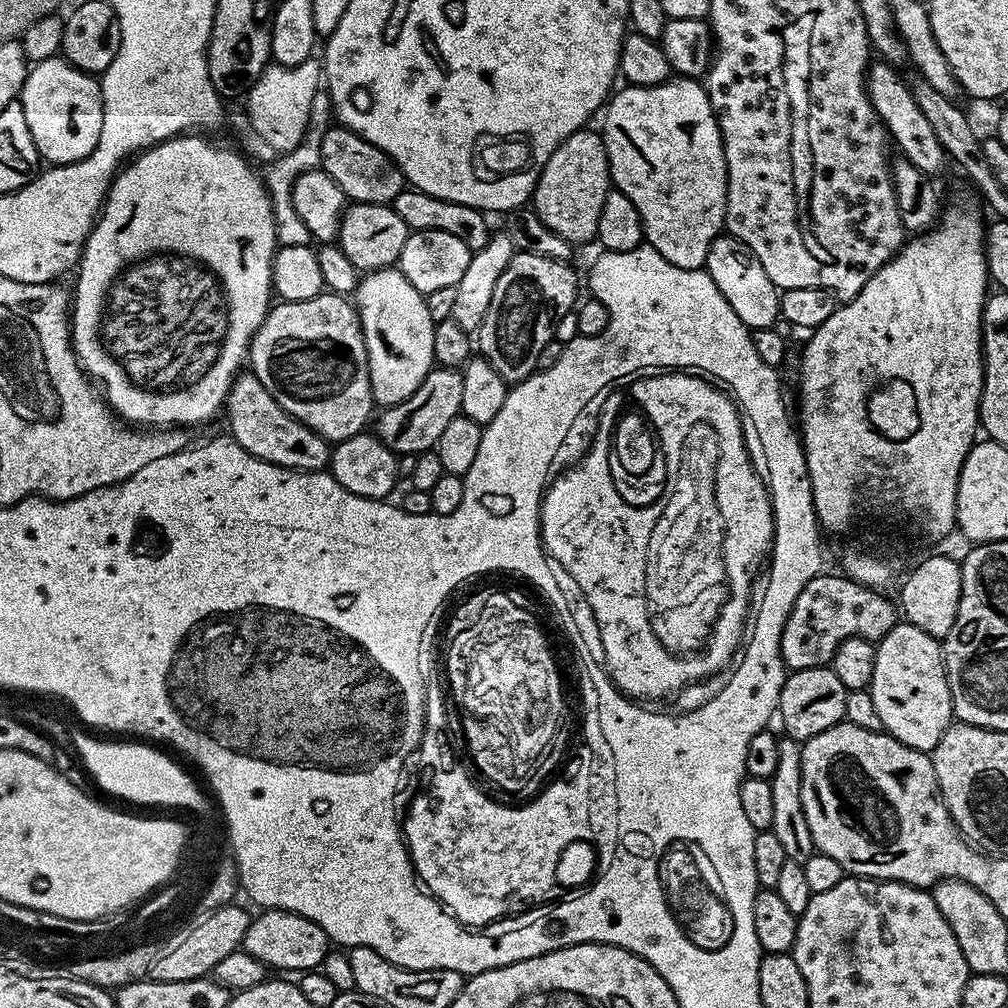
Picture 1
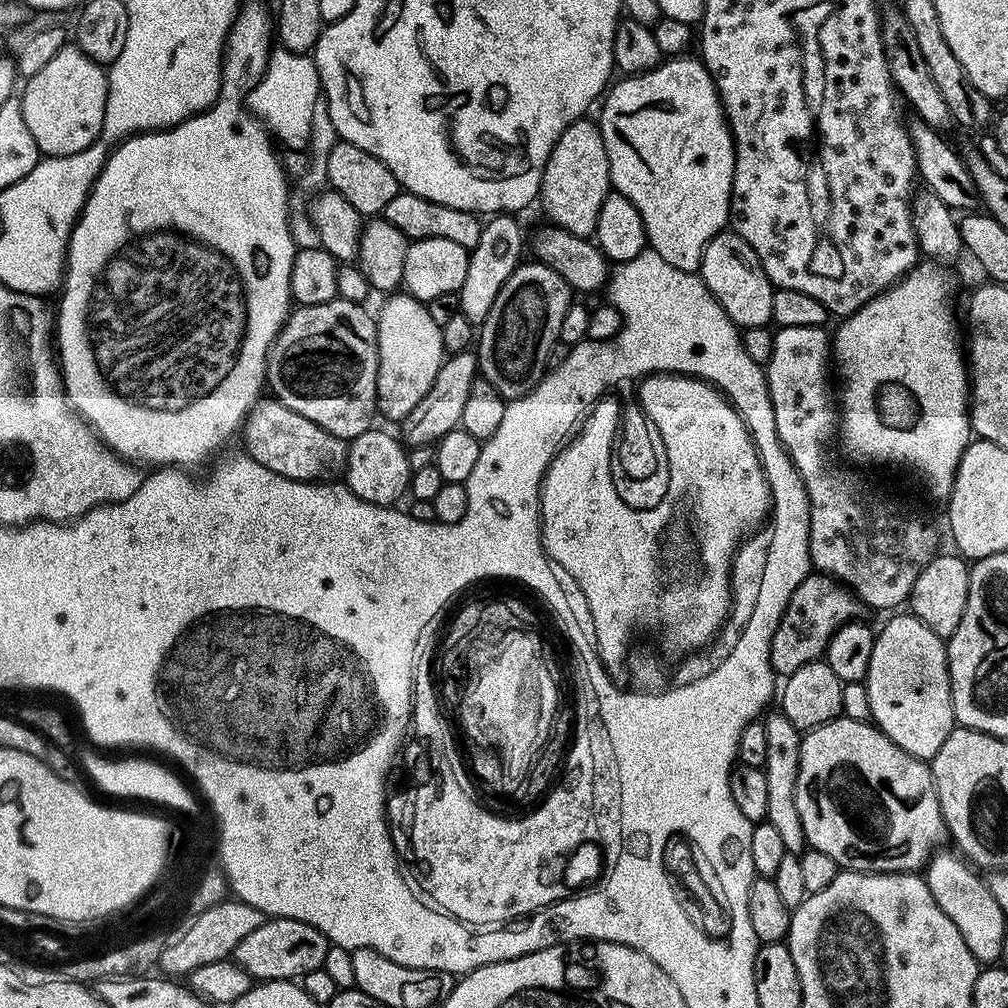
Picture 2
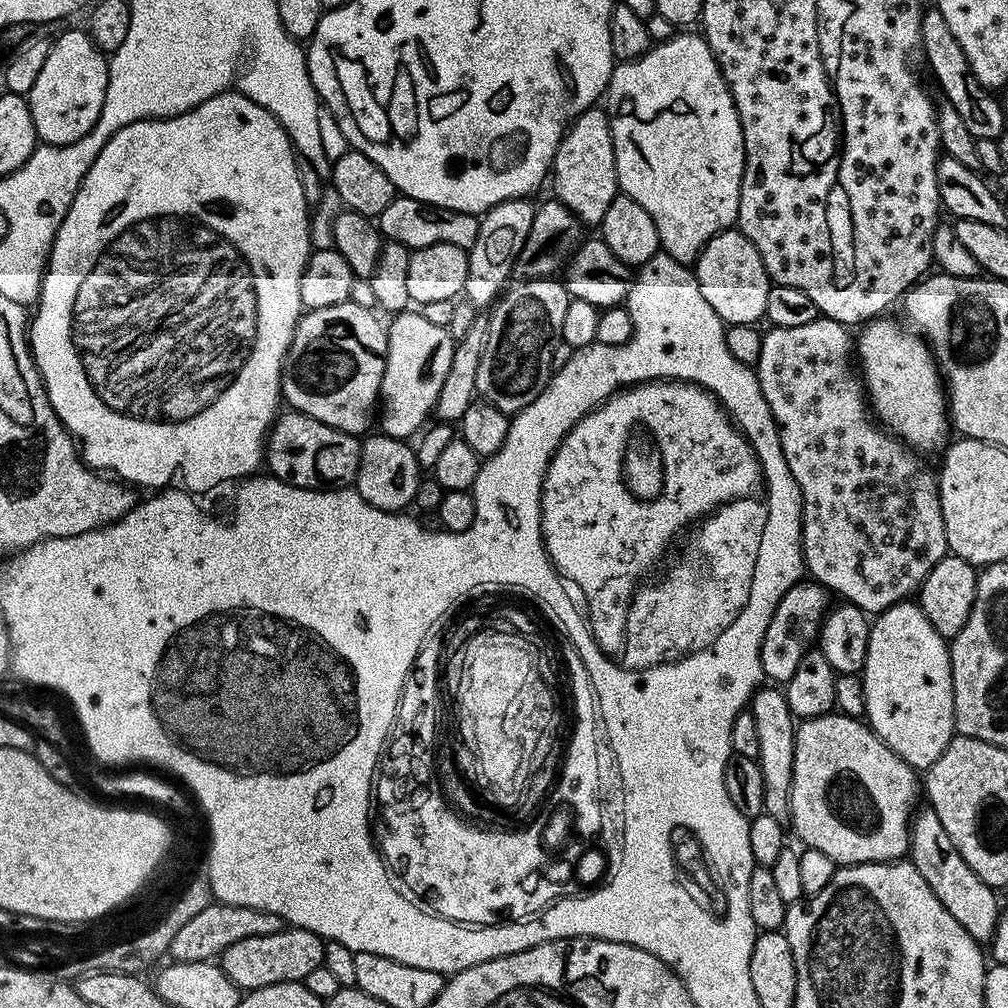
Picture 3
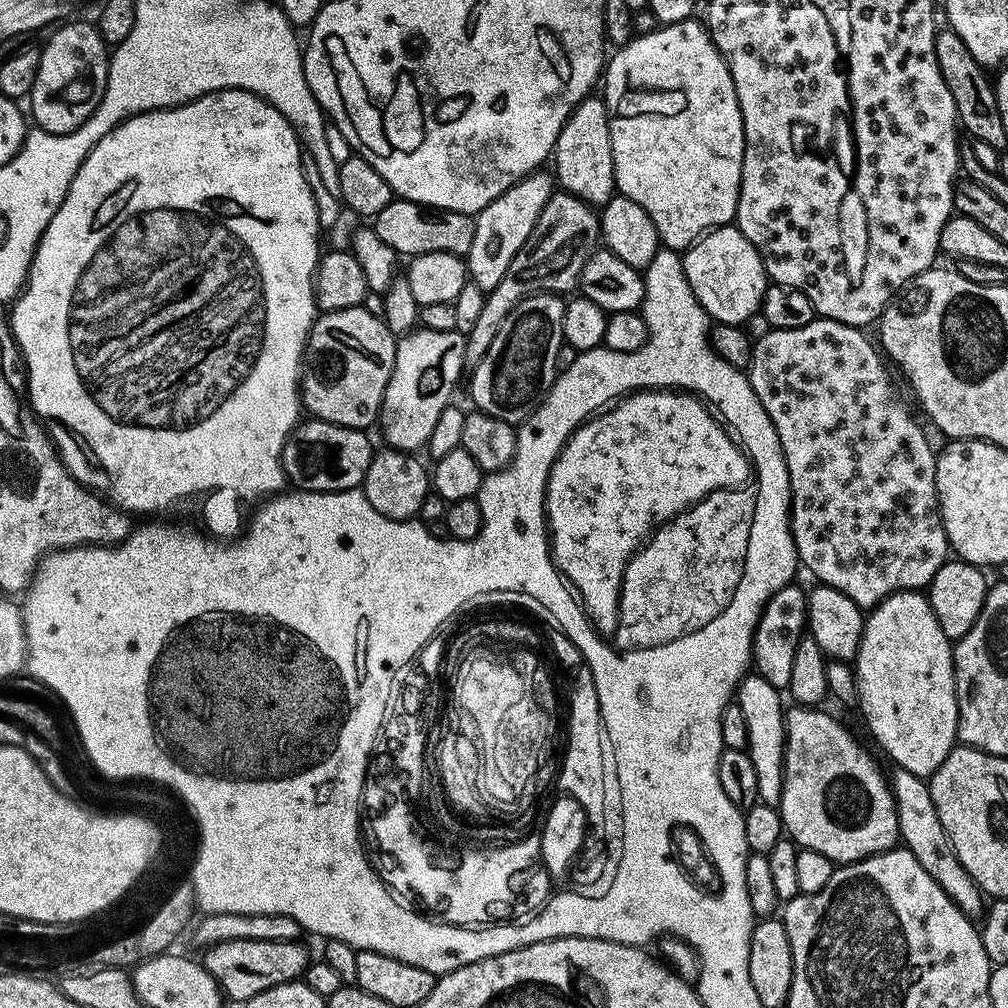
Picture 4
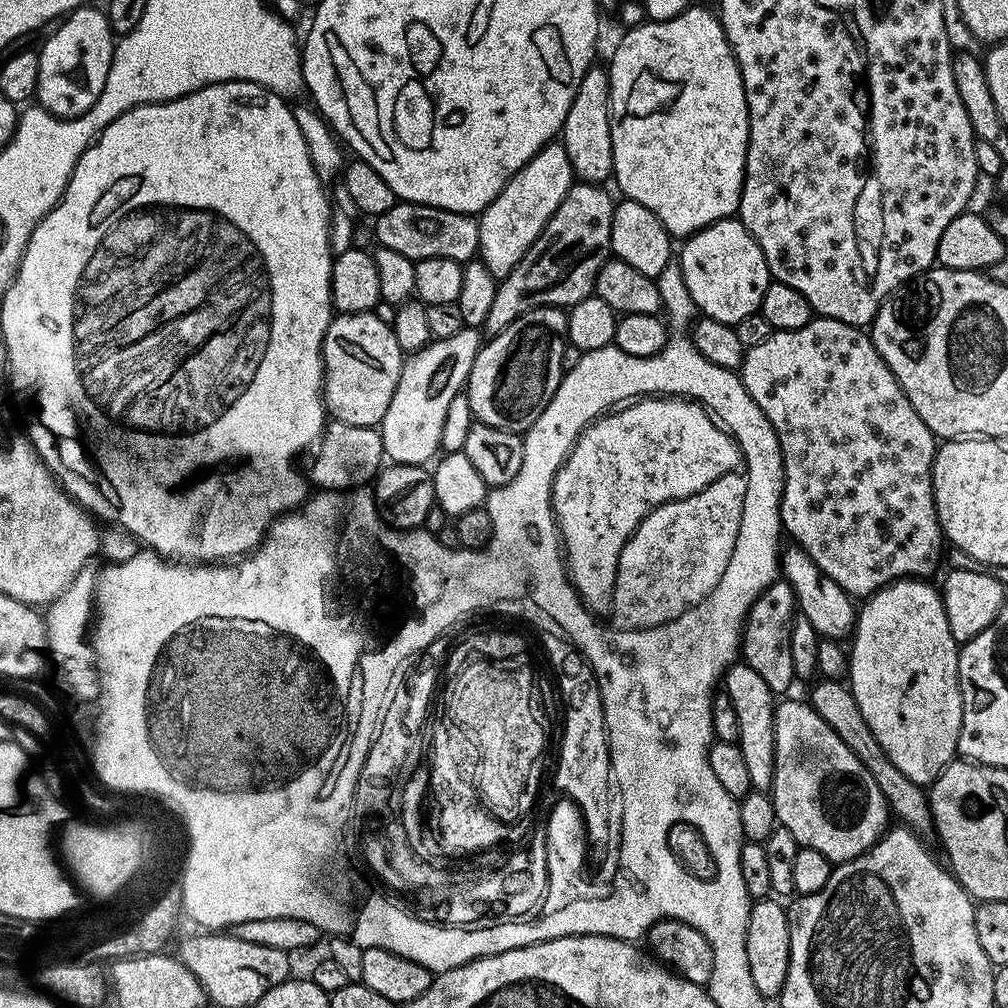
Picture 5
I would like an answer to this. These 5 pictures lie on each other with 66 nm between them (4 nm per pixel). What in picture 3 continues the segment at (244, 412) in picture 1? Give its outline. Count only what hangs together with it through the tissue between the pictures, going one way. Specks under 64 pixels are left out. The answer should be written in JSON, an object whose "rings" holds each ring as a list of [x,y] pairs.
{"rings":[[[284,410],[277,415],[273,425],[268,429],[266,437],[266,468],[271,475],[282,482],[299,488],[347,488],[355,485],[359,474],[359,458],[361,437],[352,436],[342,430],[334,430],[334,426],[326,426],[326,422],[318,422],[318,418],[310,418],[295,410]]]}

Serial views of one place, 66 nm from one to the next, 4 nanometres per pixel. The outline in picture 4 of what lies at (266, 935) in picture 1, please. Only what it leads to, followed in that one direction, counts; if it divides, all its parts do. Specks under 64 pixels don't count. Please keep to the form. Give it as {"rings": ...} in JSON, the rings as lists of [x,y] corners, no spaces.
{"rings":[[[227,940],[213,944],[202,956],[204,969],[220,984],[220,990],[229,1001],[243,1002],[270,990],[270,986],[300,980],[308,969],[310,957],[303,943],[295,940],[286,942],[262,942],[261,940]]]}

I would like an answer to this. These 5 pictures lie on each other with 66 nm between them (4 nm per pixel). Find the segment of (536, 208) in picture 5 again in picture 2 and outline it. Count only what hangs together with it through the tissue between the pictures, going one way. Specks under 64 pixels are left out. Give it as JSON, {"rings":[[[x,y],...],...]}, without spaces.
{"rings":[[[496,214],[487,221],[482,230],[482,238],[478,238],[478,246],[470,250],[466,282],[462,282],[458,293],[460,298],[460,311],[469,323],[479,326],[484,323],[486,314],[490,314],[490,306],[494,306],[494,298],[498,298],[498,290],[510,278],[516,265],[521,263],[520,251],[525,251],[526,237],[520,233],[520,224],[517,217],[512,214]]]}

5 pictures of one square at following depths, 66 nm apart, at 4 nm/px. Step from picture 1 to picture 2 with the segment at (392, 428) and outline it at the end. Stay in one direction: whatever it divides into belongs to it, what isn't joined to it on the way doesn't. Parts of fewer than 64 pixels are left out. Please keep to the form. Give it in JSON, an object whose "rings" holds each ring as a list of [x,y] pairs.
{"rings":[[[463,350],[453,352],[444,361],[444,365],[438,370],[438,378],[434,378],[434,386],[426,390],[426,398],[410,410],[410,414],[402,421],[404,436],[402,440],[405,445],[419,446],[422,444],[435,445],[450,430],[460,427],[462,409],[470,395],[470,386],[478,379],[478,356],[475,351]]]}

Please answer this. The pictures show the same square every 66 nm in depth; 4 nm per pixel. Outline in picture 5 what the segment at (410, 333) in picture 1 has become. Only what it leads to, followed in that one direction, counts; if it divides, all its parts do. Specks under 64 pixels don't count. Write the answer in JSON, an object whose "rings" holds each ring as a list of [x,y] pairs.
{"rings":[[[464,327],[453,334],[451,338],[432,340],[422,350],[411,353],[404,361],[404,369],[398,378],[398,386],[394,390],[394,398],[390,398],[390,407],[387,408],[382,422],[378,426],[384,455],[392,464],[427,465],[437,459],[441,451],[442,426],[446,423],[446,410],[454,397],[465,391],[468,375],[474,366],[474,358],[482,347],[482,332],[479,327]]]}

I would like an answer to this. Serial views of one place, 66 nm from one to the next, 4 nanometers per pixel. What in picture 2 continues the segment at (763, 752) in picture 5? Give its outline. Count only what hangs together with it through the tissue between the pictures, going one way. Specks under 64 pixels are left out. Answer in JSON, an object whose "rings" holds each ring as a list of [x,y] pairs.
{"rings":[[[779,710],[773,712],[773,716],[765,715],[762,720],[766,730],[766,762],[763,766],[768,787],[768,809],[766,810],[768,819],[766,822],[776,827],[789,854],[799,854],[809,847],[806,830],[802,830],[802,818],[798,818],[798,806],[796,805],[802,732],[794,726],[794,722],[790,722],[790,718],[784,716],[783,712]]]}

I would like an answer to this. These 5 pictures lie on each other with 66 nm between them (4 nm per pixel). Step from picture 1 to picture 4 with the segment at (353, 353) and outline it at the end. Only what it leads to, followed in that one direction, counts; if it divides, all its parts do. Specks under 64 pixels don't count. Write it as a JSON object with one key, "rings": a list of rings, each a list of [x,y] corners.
{"rings":[[[363,306],[358,308],[347,308],[346,310],[338,310],[337,312],[326,312],[317,315],[316,320],[312,323],[312,329],[308,335],[308,347],[306,349],[306,363],[302,368],[302,379],[300,382],[300,394],[302,397],[302,404],[305,409],[308,408],[313,417],[318,420],[325,420],[326,422],[334,422],[338,426],[346,426],[347,428],[362,428],[365,430],[371,429],[371,424],[377,423],[380,407],[384,401],[386,394],[386,386],[392,377],[394,370],[394,362],[396,361],[396,341],[397,337],[393,336],[392,331],[389,330],[387,323],[383,319],[375,317],[373,314],[367,312]]]}

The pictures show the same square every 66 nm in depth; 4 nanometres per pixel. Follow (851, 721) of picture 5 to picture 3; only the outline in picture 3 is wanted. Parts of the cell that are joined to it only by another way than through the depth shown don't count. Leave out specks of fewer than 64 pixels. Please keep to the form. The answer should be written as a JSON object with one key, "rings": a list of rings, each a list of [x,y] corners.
{"rings":[[[931,806],[921,807],[912,817],[910,825],[910,862],[926,878],[926,886],[934,890],[938,902],[950,910],[950,915],[962,925],[962,930],[970,934],[978,942],[991,941],[996,923],[1002,911],[1002,905],[996,901],[997,893],[958,854],[954,842],[950,842],[950,834],[942,830],[942,822]]]}

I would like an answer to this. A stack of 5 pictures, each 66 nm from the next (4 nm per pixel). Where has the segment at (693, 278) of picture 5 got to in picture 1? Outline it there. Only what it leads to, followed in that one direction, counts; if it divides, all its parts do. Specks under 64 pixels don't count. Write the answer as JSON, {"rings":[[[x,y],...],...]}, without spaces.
{"rings":[[[727,234],[717,236],[708,251],[706,270],[710,274],[710,278],[714,278],[714,286],[718,286],[718,290],[722,290],[722,298],[726,298],[726,302],[730,302],[734,314],[738,314],[738,318],[742,318],[742,322],[749,330],[771,328],[780,320],[780,292],[776,284],[770,282],[770,274],[766,274],[766,270],[762,270],[762,262],[758,262],[756,255],[737,236]]]}

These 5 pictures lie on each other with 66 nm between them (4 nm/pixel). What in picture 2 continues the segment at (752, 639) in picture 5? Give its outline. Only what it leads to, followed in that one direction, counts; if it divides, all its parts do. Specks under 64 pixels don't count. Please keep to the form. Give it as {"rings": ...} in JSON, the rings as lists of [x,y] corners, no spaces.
{"rings":[[[810,574],[794,590],[786,610],[782,614],[782,622],[778,622],[778,630],[774,630],[774,642],[770,646],[770,662],[777,677],[786,678],[794,674],[802,665],[809,664],[812,660],[819,660],[828,651],[830,638],[840,628],[853,623],[862,610],[862,603],[840,581],[829,575]]]}

